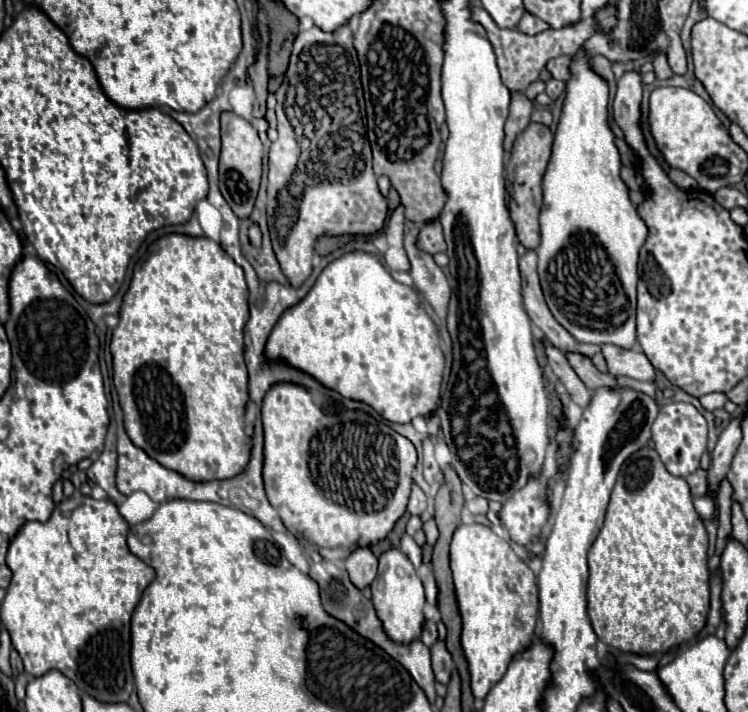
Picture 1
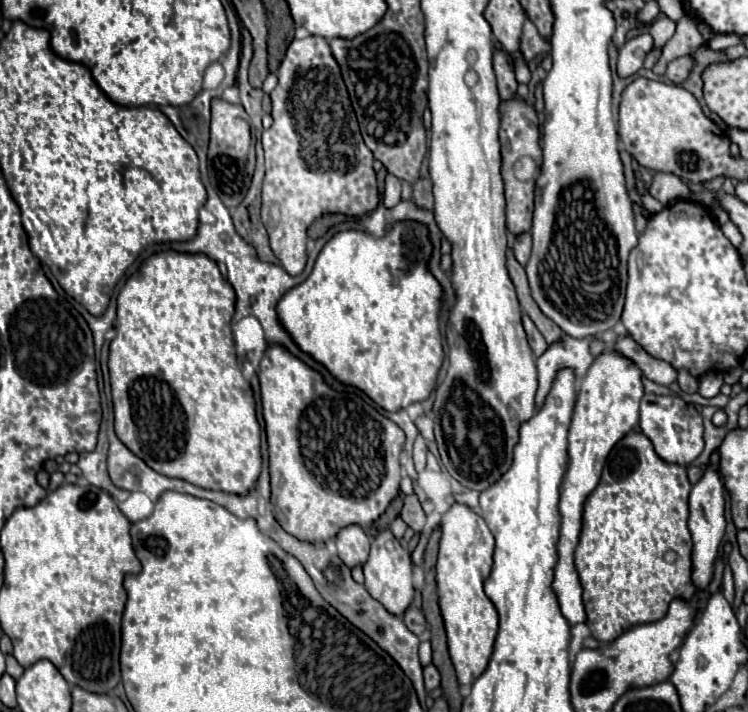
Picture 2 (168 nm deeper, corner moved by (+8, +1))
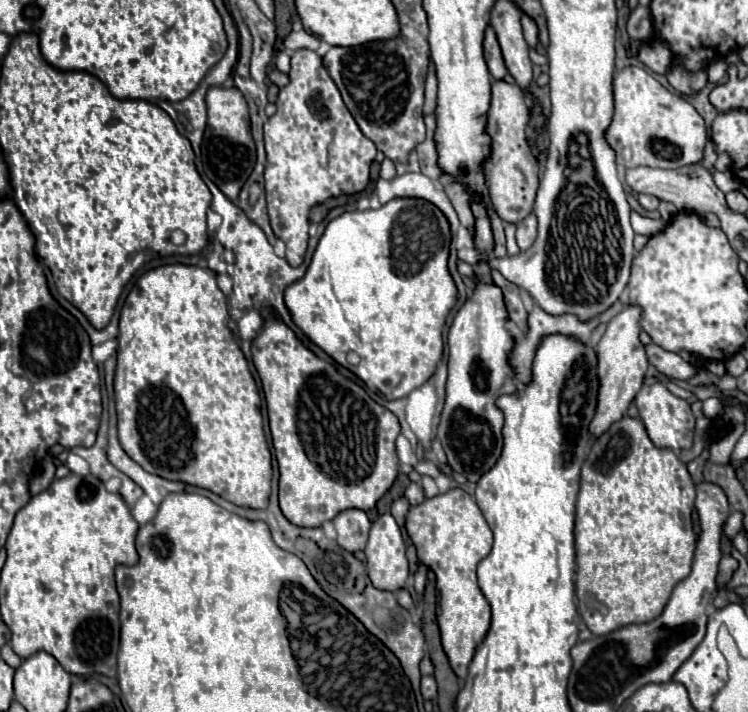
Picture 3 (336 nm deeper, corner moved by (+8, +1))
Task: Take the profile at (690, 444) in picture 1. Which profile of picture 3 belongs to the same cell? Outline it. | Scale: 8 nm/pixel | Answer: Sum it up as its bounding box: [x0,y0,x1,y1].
[637,384,695,452]

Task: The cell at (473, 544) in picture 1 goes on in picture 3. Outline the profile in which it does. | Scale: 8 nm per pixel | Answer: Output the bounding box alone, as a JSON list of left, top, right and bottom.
[405,488,493,680]

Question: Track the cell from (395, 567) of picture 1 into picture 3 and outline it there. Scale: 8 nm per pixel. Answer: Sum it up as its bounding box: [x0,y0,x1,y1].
[365,512,409,592]

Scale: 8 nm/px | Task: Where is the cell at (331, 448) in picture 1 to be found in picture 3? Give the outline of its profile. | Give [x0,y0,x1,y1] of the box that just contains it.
[251,316,401,526]

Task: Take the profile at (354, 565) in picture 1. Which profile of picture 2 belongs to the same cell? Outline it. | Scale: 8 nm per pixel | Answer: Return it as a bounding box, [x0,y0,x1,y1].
[337,526,369,566]

